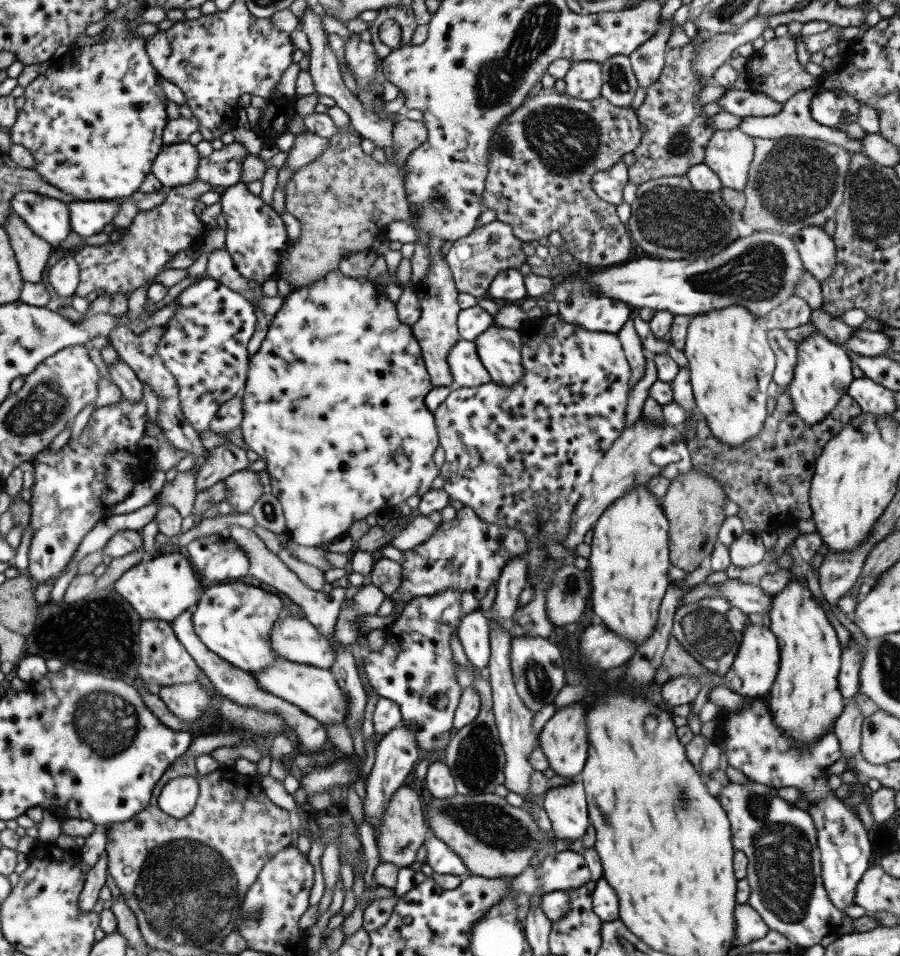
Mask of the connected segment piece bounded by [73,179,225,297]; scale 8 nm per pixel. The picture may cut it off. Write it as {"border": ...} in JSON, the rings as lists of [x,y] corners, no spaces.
{"border":[[[197,179],[185,186],[175,186],[166,190],[161,204],[148,211],[138,211],[119,241],[83,246],[73,256],[79,273],[74,294],[84,297],[95,290],[109,294],[127,293],[142,284],[151,284],[157,272],[163,269],[174,254],[191,246],[195,237],[205,234],[204,224],[193,213],[196,196],[206,191],[221,194],[224,190],[221,186],[213,186]]]}

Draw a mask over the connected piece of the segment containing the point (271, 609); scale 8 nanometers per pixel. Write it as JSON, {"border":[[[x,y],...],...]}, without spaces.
{"border":[[[245,583],[209,586],[200,592],[191,616],[192,627],[197,638],[211,652],[229,664],[249,673],[257,673],[276,657],[269,650],[269,631],[277,613],[283,606],[279,595],[265,591],[265,588]]]}

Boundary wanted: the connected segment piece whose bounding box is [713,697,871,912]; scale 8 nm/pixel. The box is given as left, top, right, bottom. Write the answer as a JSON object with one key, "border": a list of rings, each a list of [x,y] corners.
{"border":[[[743,697],[743,700],[747,703],[741,709],[729,711],[725,708],[719,711],[715,717],[717,729],[713,740],[723,752],[727,764],[743,773],[748,780],[773,789],[793,786],[801,792],[801,798],[805,798],[809,804],[806,812],[817,832],[816,844],[820,852],[821,880],[825,892],[831,904],[843,912],[846,906],[853,904],[855,887],[869,865],[871,850],[867,829],[863,827],[861,819],[827,785],[827,766],[837,762],[841,756],[833,725],[827,729],[827,733],[808,744],[808,748],[802,748],[803,745],[783,735],[773,723],[765,697]]]}

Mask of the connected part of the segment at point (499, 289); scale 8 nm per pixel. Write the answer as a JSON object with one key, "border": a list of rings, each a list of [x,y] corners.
{"border":[[[517,269],[499,272],[489,283],[486,292],[487,297],[498,303],[511,303],[527,296],[525,276],[522,276]]]}

